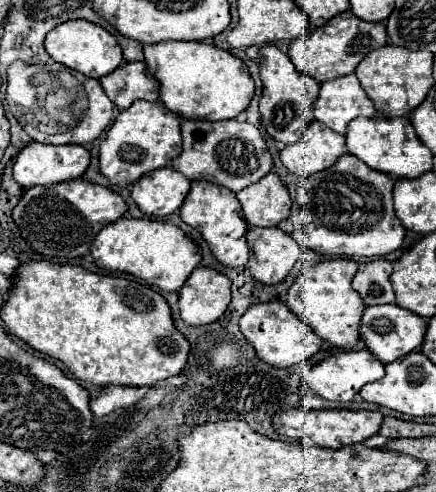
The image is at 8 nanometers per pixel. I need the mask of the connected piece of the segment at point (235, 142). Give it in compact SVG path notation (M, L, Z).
M183 120L181 134L183 134L183 152L177 158L173 158L171 166L177 172L185 174L189 180L207 180L225 186L231 192L239 192L261 180L273 168L273 160L263 136L249 122Z

